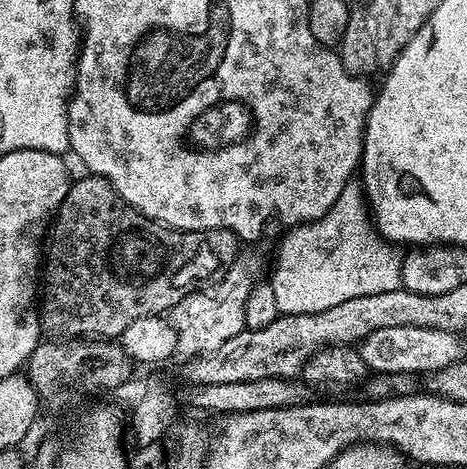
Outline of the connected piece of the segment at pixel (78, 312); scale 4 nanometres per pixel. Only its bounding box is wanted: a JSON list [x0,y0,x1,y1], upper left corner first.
[41,174,241,342]

